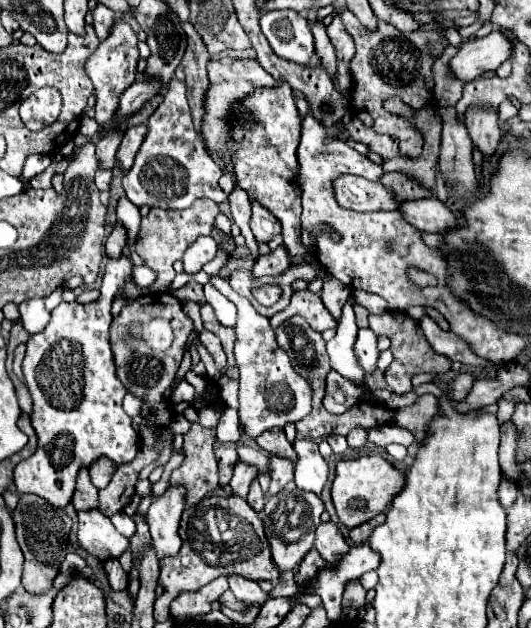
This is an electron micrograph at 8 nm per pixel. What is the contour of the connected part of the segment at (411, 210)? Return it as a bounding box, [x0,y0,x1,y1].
[400,199,458,233]

